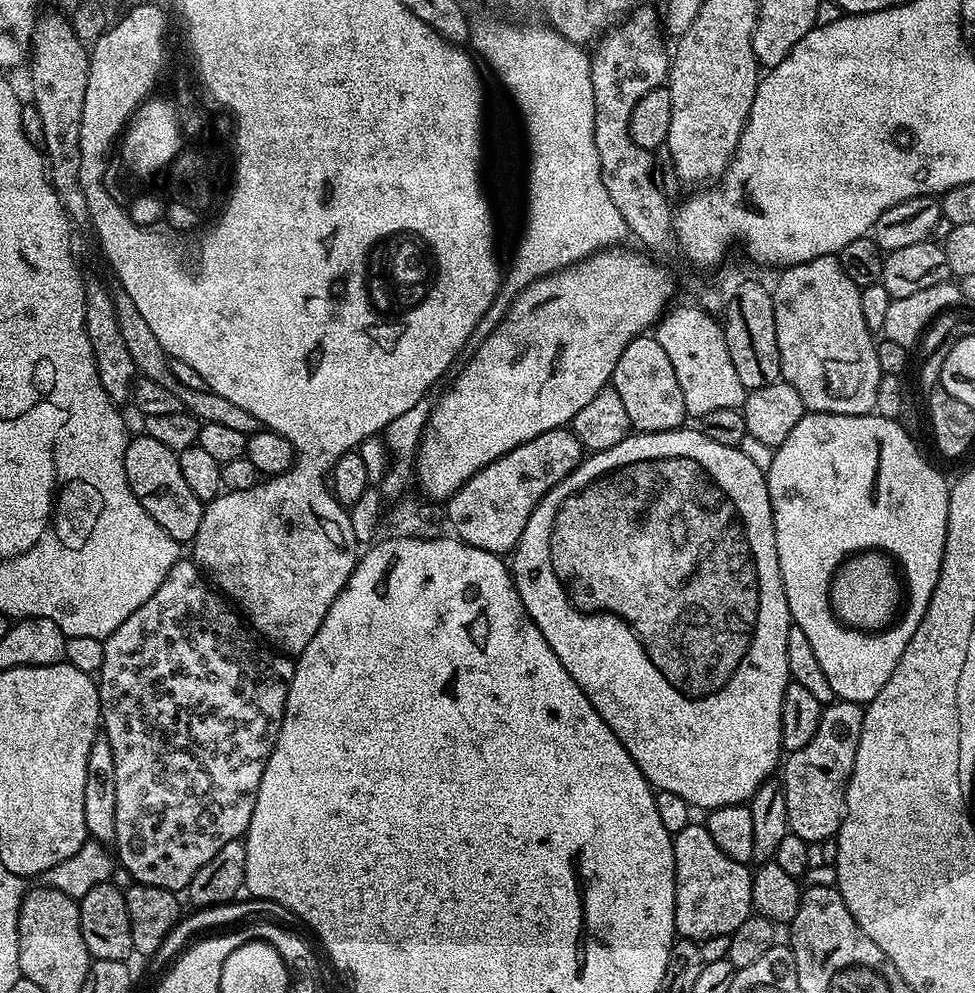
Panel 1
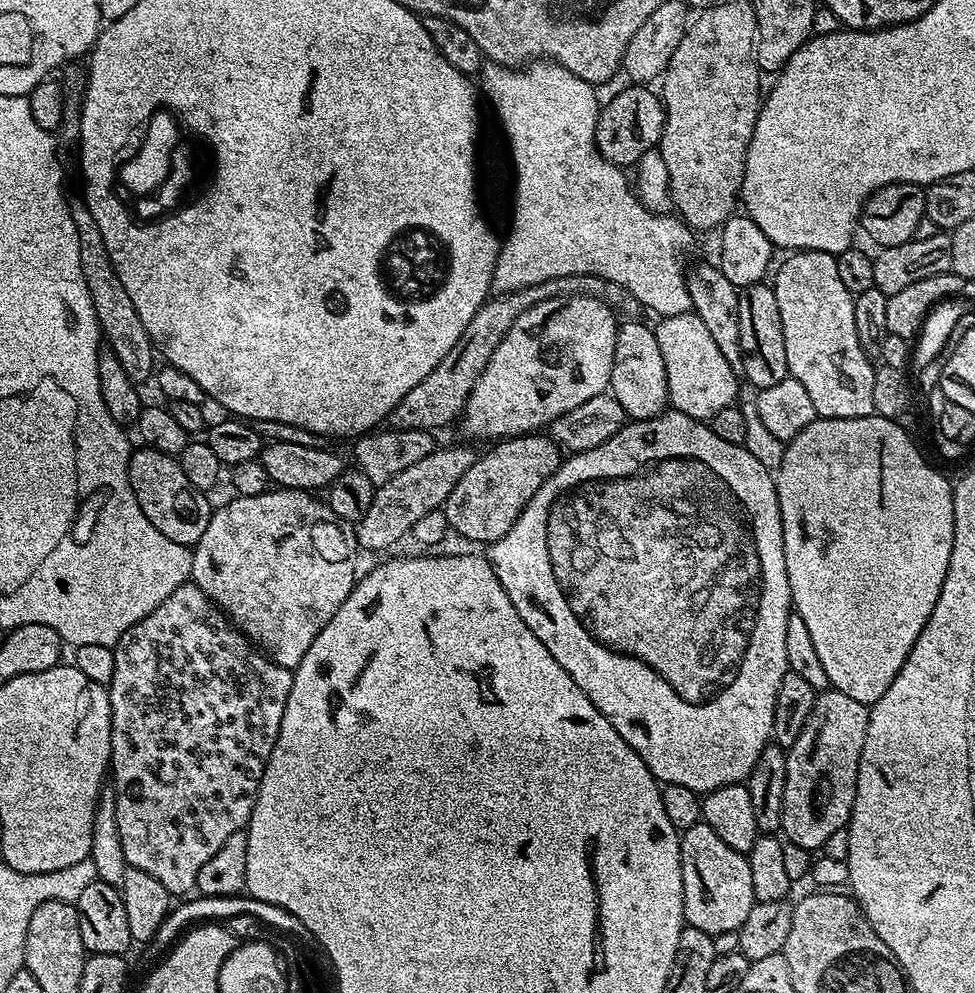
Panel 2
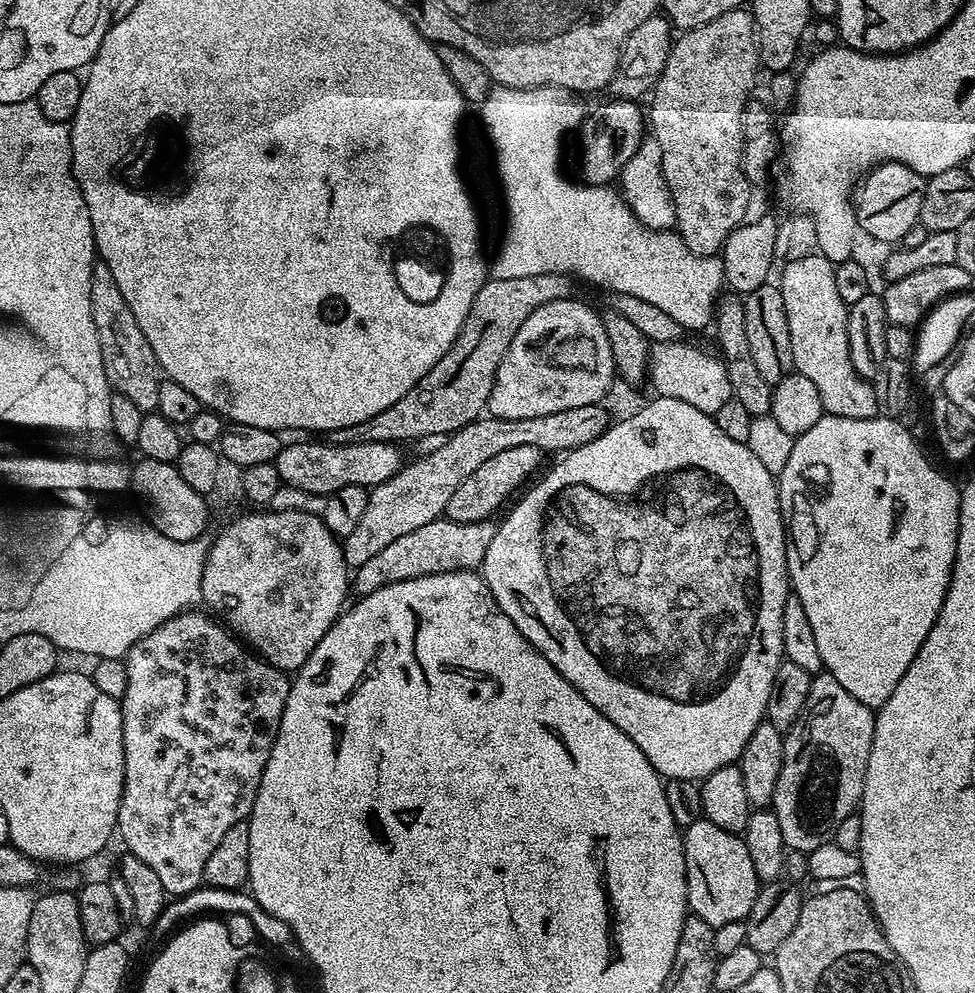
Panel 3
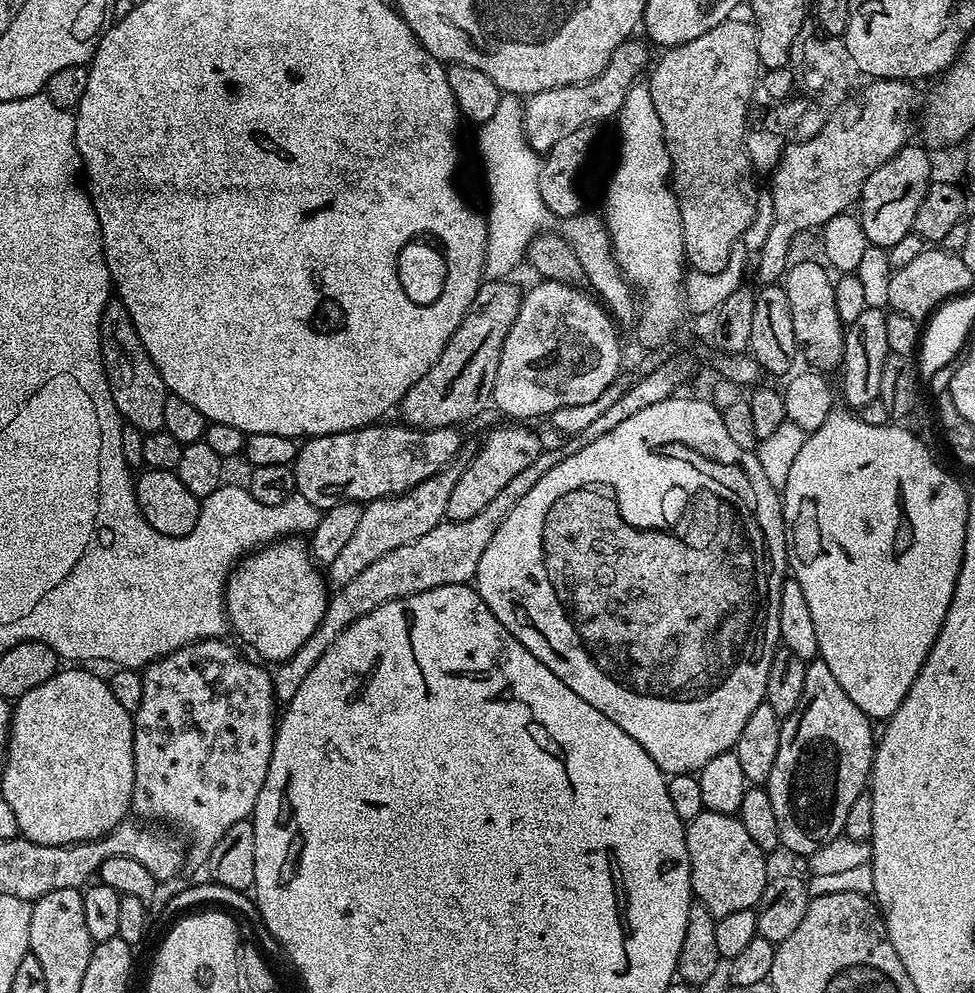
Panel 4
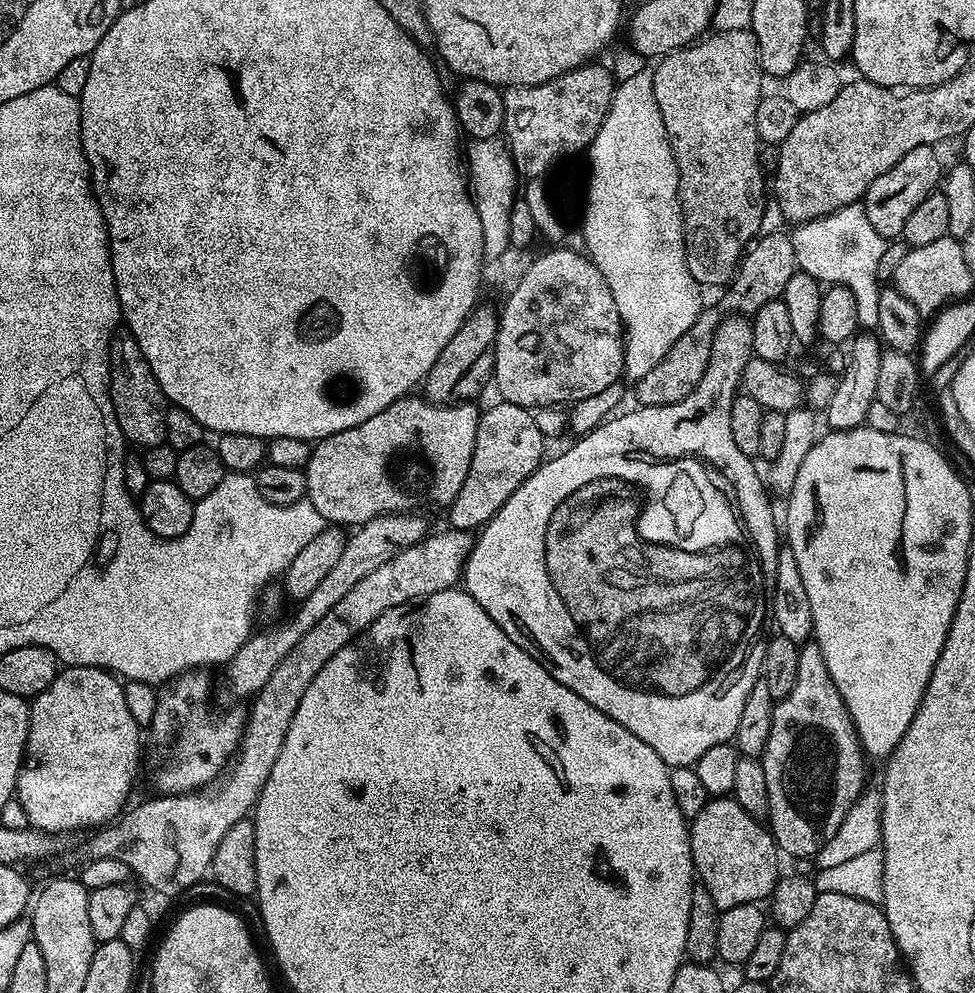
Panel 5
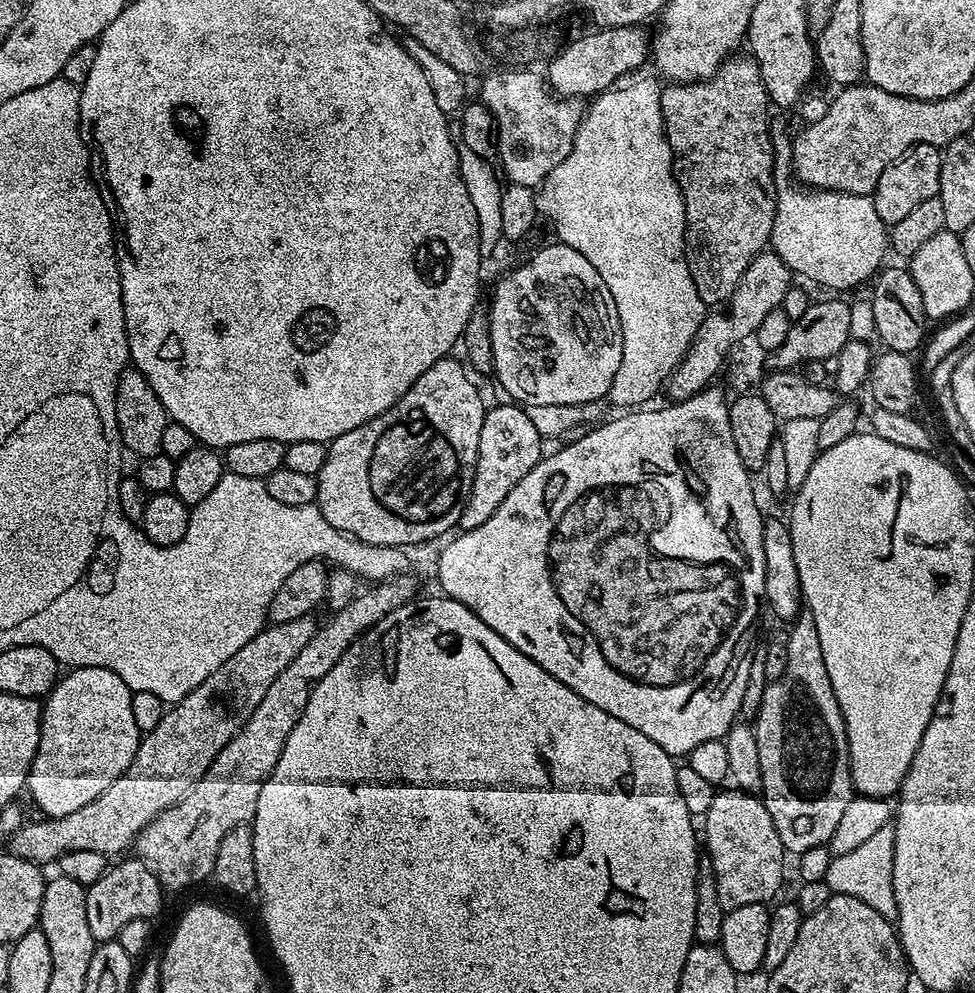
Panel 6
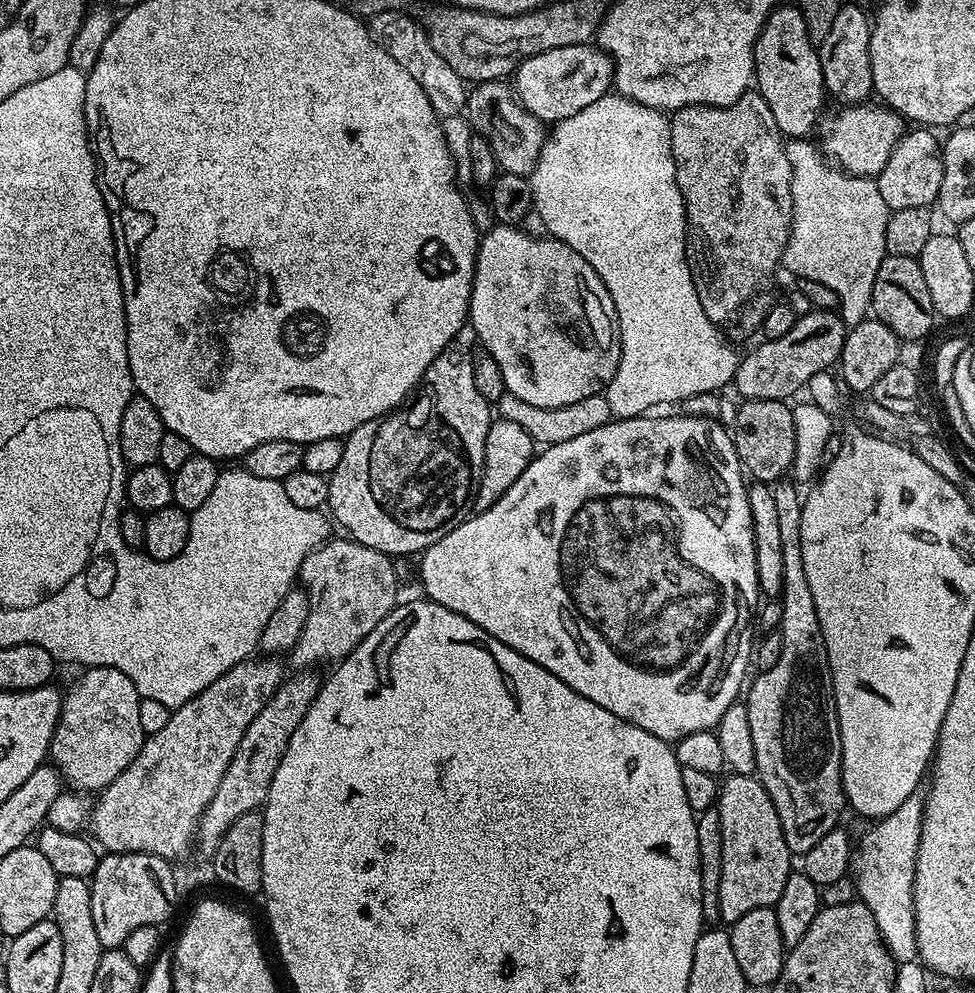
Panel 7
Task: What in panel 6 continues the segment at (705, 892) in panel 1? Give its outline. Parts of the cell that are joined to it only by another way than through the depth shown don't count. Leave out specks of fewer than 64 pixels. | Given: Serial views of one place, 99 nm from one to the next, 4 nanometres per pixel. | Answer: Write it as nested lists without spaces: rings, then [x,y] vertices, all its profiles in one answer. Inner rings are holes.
[[[717,791],[714,802],[710,802],[710,810],[702,818],[702,844],[706,847],[706,855],[714,866],[714,878],[718,886],[718,902],[722,902],[725,910],[738,906],[769,903],[768,899],[784,884],[784,859],[786,853],[782,846],[782,838],[778,838],[778,830],[774,830],[774,818],[770,818],[770,810],[766,810],[763,799],[751,792]]]

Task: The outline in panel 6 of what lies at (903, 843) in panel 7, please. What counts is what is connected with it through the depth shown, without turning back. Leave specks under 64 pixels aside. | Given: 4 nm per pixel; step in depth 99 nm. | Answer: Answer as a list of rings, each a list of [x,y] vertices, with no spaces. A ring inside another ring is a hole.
[[[891,825],[876,831],[865,843],[846,854],[833,857],[825,867],[825,880],[833,895],[856,897],[894,920],[897,916],[897,899],[894,896],[893,862],[896,832]]]

